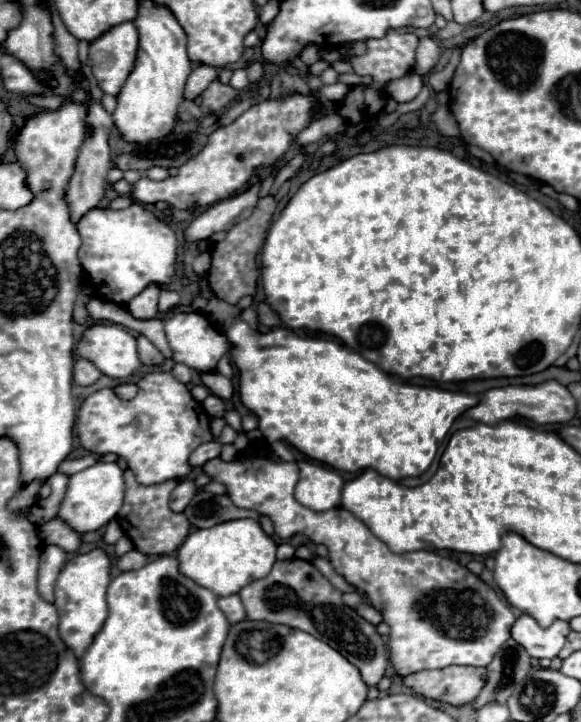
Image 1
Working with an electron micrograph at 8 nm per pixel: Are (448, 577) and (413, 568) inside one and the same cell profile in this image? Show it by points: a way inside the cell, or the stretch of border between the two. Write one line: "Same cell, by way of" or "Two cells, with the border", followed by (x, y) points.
Same cell, by way of (436, 575)

